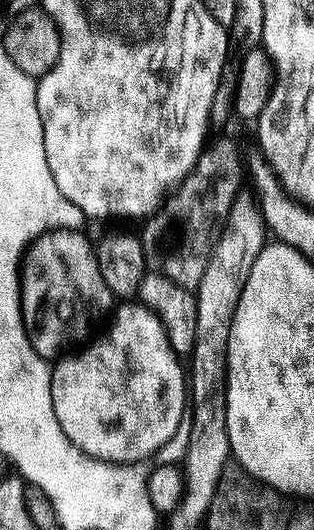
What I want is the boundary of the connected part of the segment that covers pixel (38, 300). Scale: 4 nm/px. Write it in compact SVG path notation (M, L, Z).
M55 230L42 234L27 248L21 263L19 307L23 309L23 327L27 329L27 339L33 352L48 360L58 359L72 348L86 343L92 337L91 329L103 317L106 319L113 310L113 305L111 306L113 295L109 292L109 288L105 288L105 279L101 277L101 268L97 264L92 239L89 240L79 233L83 232Z

